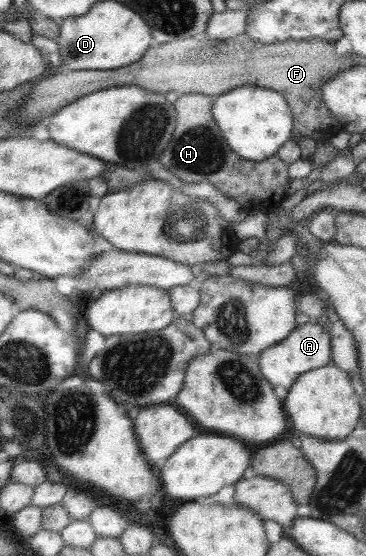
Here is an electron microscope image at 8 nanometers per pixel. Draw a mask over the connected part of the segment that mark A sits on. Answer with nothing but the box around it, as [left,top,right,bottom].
[258,322,332,400]

